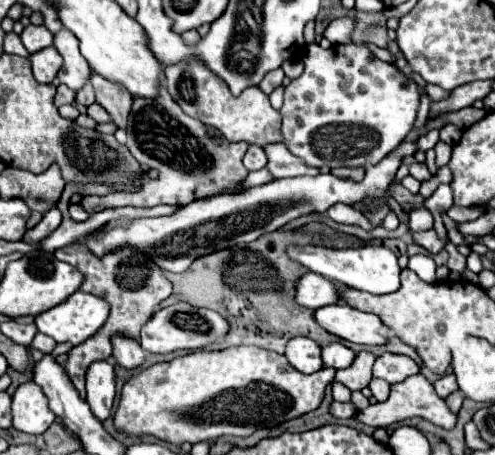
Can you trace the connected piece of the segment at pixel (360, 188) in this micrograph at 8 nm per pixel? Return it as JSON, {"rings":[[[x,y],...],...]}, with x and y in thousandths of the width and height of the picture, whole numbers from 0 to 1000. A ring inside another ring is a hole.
{"rings":[[[861,281],[828,290],[820,299],[820,308],[788,343],[768,352],[760,365],[743,360],[739,387],[731,400],[687,396],[671,382],[642,382],[638,391],[610,387],[610,391],[549,396],[541,404],[513,409],[513,413],[501,413],[501,418],[481,422],[481,426],[448,426],[448,431],[432,431],[424,440],[392,440],[343,475],[267,484],[267,492],[255,501],[218,505],[210,514],[210,523],[202,523],[202,527],[178,523],[170,532],[194,563],[206,563],[218,549],[263,536],[263,541],[287,549],[291,558],[299,558],[327,593],[372,598],[388,580],[388,571],[400,563],[424,558],[440,545],[461,545],[473,536],[509,532],[537,510],[549,510],[549,505],[578,497],[582,488],[590,488],[594,479],[606,479],[610,470],[626,470],[634,462],[655,470],[679,444],[723,453],[735,431],[772,431],[776,418],[784,413],[784,404],[796,396],[800,374],[808,365],[808,352],[816,343],[828,343],[840,334],[836,312],[857,290],[861,290]]]}

